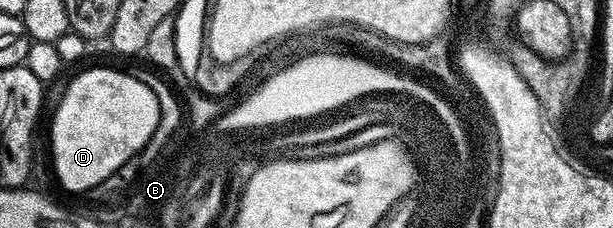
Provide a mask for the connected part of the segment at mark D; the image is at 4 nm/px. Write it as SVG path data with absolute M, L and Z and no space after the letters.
M101 66L98 70L85 70L69 87L65 90L65 95L61 98L61 103L57 106L57 111L53 114L53 166L57 169L57 178L61 181L62 191L65 192L84 192L101 186L109 177L113 176L118 168L127 164L127 160L131 160L137 155L147 144L147 140L151 140L151 136L155 132L155 128L159 124L160 116L163 113L163 104L155 96L155 92L141 83L132 73L124 74L121 70L108 70L107 67Z

